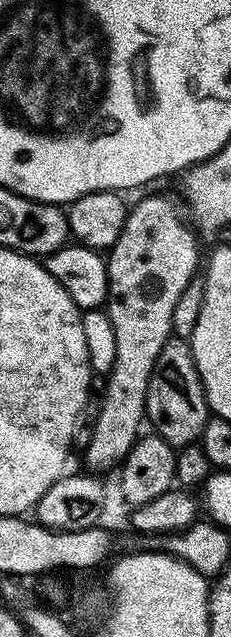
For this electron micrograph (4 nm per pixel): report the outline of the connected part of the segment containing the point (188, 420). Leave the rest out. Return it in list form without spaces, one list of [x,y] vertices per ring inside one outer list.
[[[172,336],[171,340],[161,347],[157,363],[153,363],[153,375],[149,379],[147,392],[146,420],[158,436],[164,437],[173,447],[194,445],[205,431],[209,416],[207,393],[197,371],[190,344],[182,337]]]

